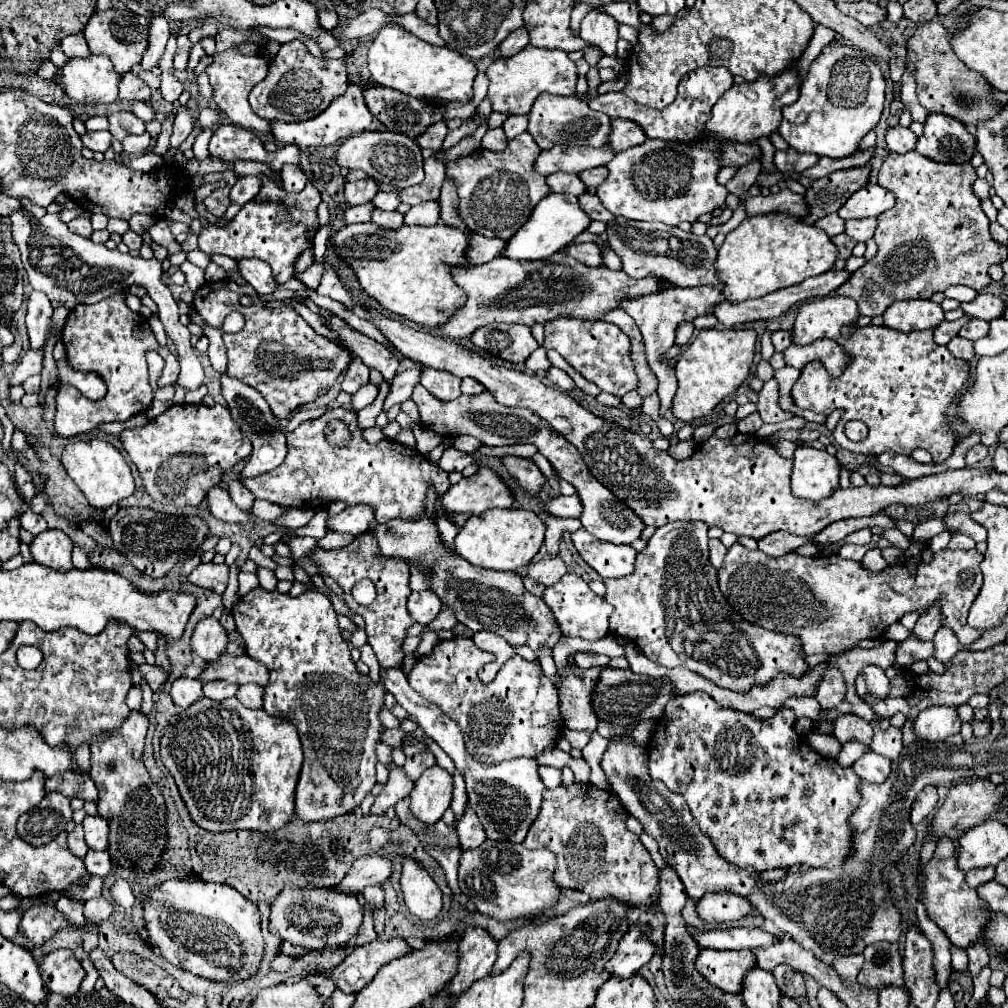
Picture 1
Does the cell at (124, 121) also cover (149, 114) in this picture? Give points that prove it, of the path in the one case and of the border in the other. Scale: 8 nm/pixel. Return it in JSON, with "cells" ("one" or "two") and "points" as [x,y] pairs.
{"cells":"two","points":[[130,111],[137,118],[140,118],[140,120],[143,120],[146,123]]}

